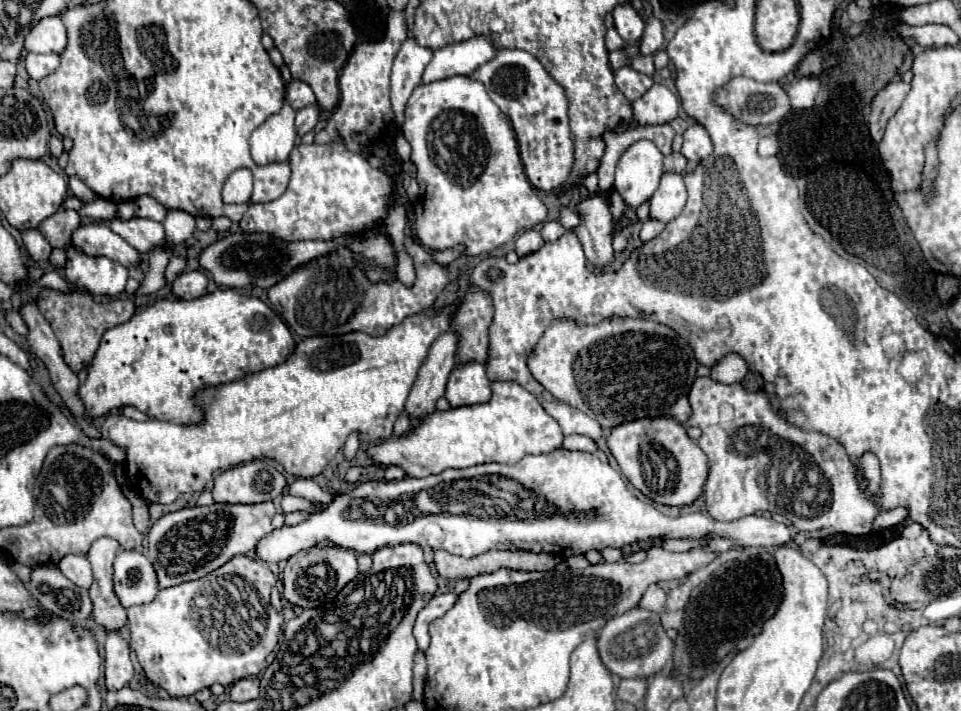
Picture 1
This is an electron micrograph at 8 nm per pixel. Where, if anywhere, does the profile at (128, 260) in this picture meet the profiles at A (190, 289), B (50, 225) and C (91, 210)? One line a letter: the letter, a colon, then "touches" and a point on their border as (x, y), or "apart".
A: apart
B: touches (72, 232)
C: touches (96, 220)

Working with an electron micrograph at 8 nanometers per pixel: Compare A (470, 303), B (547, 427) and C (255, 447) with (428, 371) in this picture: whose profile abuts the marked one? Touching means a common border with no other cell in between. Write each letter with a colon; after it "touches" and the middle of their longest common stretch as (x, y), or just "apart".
A: touches (457, 344)
B: touches (424, 414)
C: touches (420, 366)

